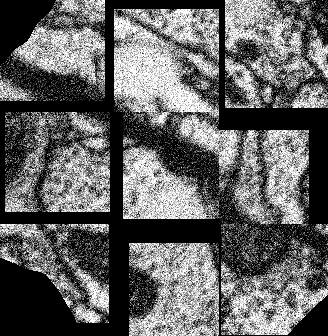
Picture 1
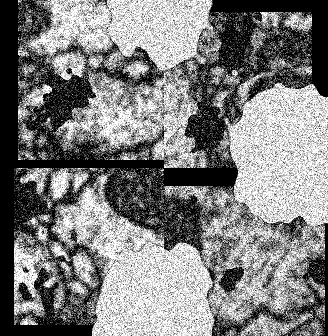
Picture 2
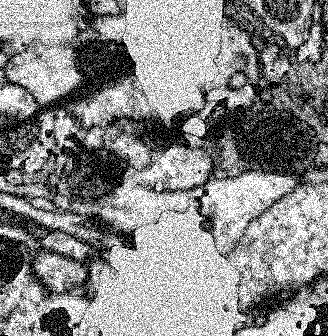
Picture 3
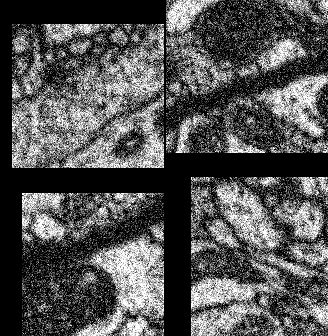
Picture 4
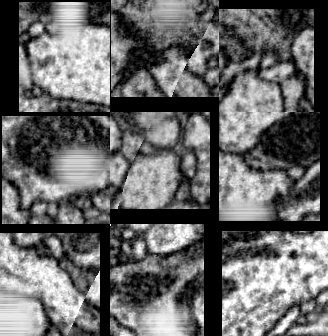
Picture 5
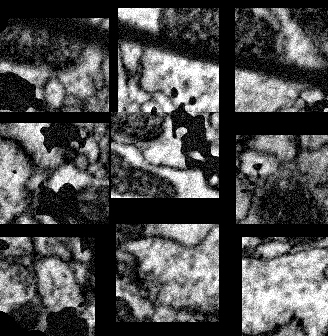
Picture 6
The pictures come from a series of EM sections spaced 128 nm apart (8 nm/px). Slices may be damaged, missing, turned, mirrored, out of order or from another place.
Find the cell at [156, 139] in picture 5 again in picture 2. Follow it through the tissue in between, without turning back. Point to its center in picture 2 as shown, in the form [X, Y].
[298, 22]

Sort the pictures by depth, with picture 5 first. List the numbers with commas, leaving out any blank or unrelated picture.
5, 1, 4, 3, 6, 2

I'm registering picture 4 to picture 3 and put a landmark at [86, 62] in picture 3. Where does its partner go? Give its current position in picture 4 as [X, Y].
[111, 297]

